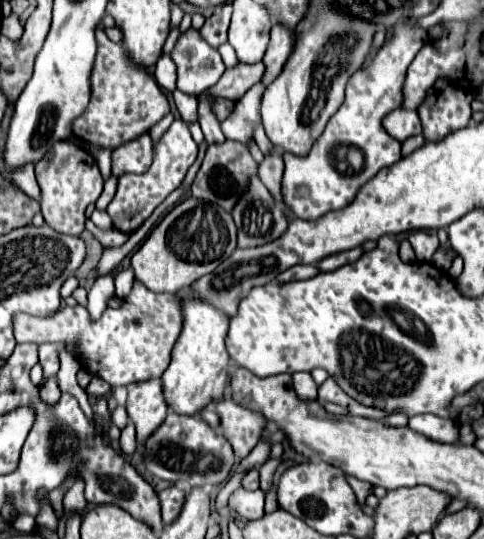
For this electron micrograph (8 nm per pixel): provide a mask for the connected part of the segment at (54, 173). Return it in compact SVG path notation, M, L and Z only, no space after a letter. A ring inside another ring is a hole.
M61 141L53 145L47 159L35 165L35 173L41 187L41 213L45 223L59 233L79 235L85 229L87 205L97 201L103 191L103 177L93 155L73 141Z

